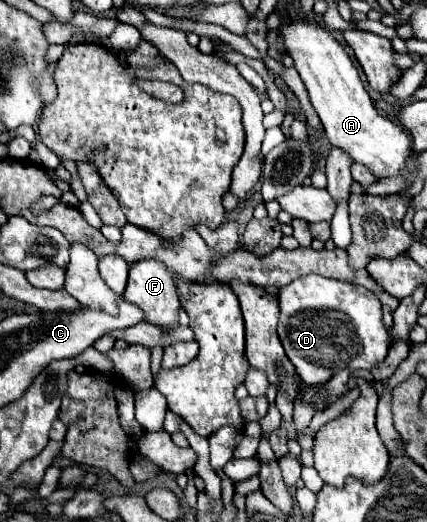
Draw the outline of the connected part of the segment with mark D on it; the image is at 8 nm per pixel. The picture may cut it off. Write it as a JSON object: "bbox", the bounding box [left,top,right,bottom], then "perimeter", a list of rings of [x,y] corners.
{"bbox":[277,273,389,385],"perimeter":[[[311,273],[281,287],[277,299],[279,299],[279,309],[281,309],[277,333],[289,361],[295,365],[295,371],[303,379],[303,383],[307,385],[323,383],[345,367],[371,369],[375,363],[387,357],[389,335],[385,333],[385,325],[381,321],[381,301],[369,289],[363,289],[361,285],[351,285],[347,281],[329,279],[329,277]]]}

